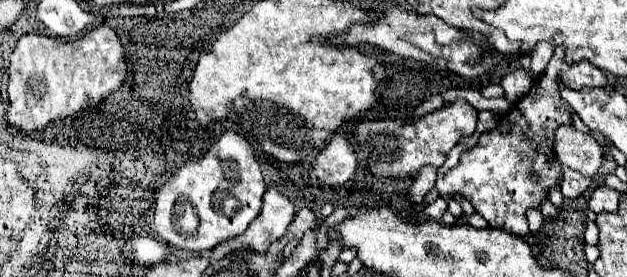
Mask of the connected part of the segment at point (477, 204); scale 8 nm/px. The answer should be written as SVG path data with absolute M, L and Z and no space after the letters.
M557 49L531 91L515 103L507 113L499 117L495 129L481 133L479 143L461 155L457 167L453 167L445 177L437 179L437 189L443 195L459 193L469 199L479 215L487 219L491 227L505 227L519 237L529 233L527 209L539 209L543 201L549 199L549 189L561 187L563 169L553 153L553 131L559 125L571 125L573 109L561 99L559 79L571 87L605 87L605 73L579 61L577 65L565 65L561 49Z

